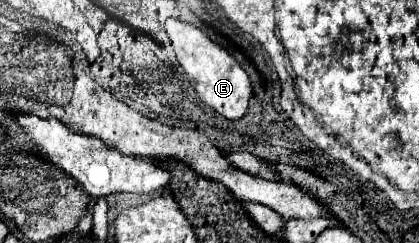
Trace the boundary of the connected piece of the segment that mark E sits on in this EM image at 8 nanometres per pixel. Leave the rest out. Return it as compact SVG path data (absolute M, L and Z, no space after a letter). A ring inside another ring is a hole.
M166 19L164 29L168 29L168 35L160 35L156 41L164 49L174 51L178 63L182 65L186 77L190 79L190 85L194 87L194 91L202 99L202 103L206 107L210 107L212 111L216 111L218 115L222 115L224 119L236 121L236 119L244 117L248 103L250 103L250 95L252 95L252 83L250 83L248 73L240 67L240 63L224 47L214 43L202 29L198 29L190 23L182 23L182 21L174 23L174 19ZM174 29L182 31L182 35L174 35Z

